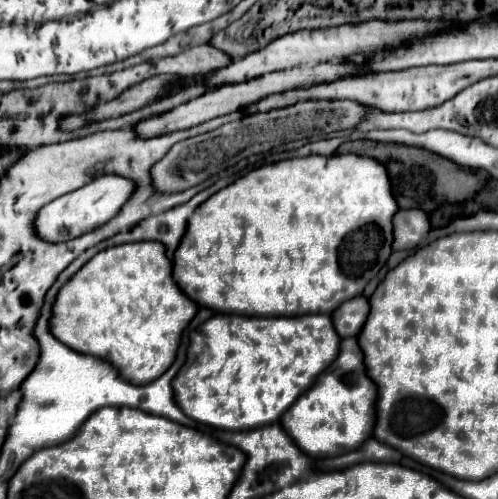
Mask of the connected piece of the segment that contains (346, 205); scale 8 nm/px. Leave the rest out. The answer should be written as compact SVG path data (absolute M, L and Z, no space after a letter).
M310 154L266 164L222 188L196 208L172 258L174 278L194 302L224 314L332 314L342 302L362 294L370 278L386 266L394 242L392 218L398 210L388 168L376 158Z

